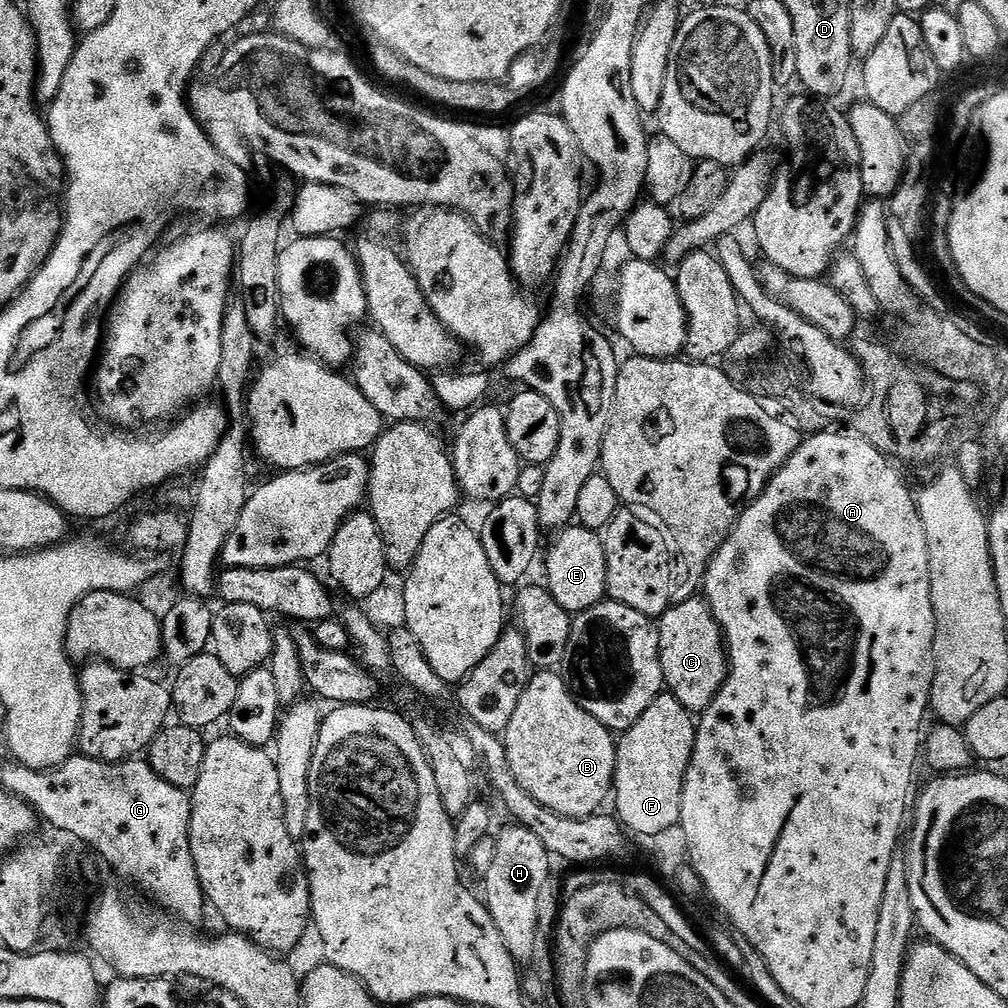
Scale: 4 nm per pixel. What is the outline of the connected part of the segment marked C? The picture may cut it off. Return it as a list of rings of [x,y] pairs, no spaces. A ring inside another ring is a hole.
[[[703,598],[673,603],[672,607],[659,617],[660,665],[664,671],[667,691],[686,710],[703,714],[714,702],[728,678],[729,659],[720,623],[708,609]]]

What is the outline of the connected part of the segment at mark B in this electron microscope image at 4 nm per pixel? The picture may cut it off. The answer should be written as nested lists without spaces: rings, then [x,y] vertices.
[[[540,670],[535,675],[529,679],[522,702],[518,702],[518,710],[514,710],[514,718],[510,718],[510,726],[502,734],[510,770],[514,778],[518,778],[518,786],[522,786],[530,798],[538,801],[540,807],[579,820],[597,815],[607,800],[609,803],[614,788],[617,741],[605,724],[582,710],[563,675],[552,670]]]

